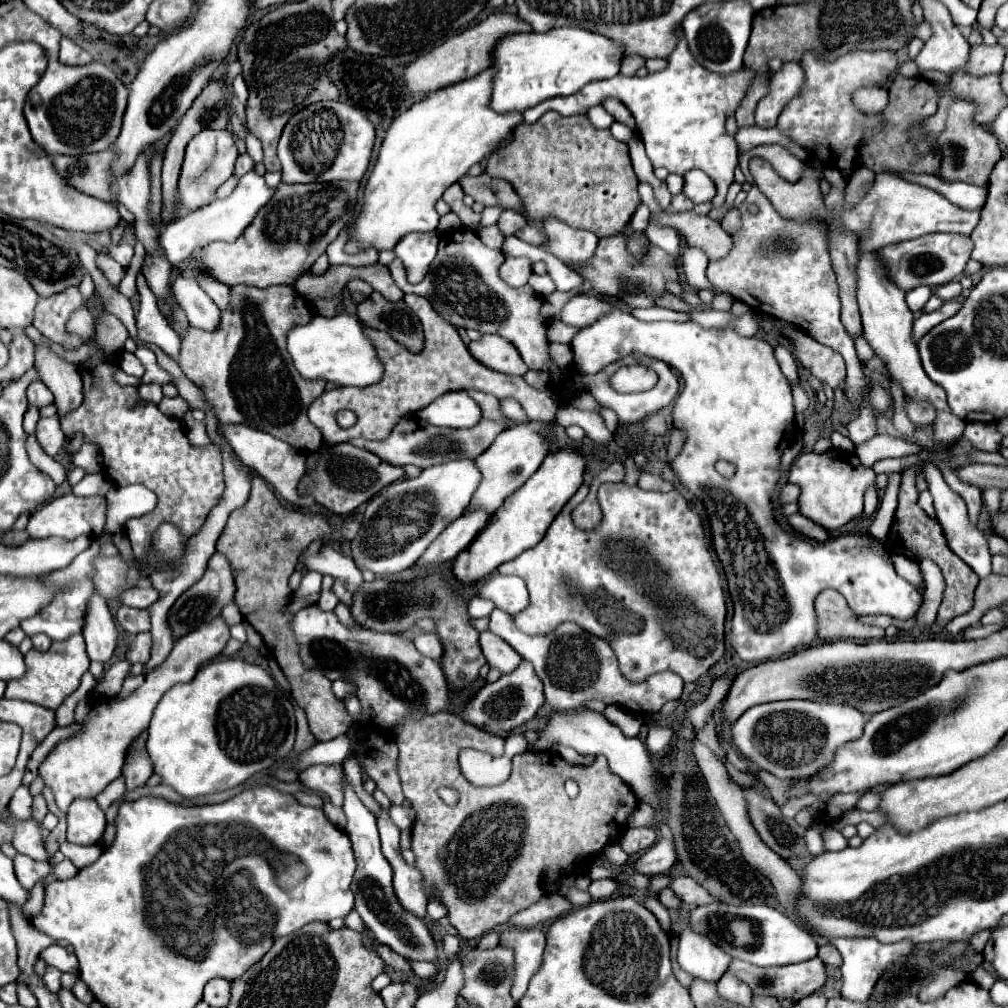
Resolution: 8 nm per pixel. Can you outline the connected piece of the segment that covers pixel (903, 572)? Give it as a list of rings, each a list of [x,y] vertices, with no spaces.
[[[891,554],[891,560],[893,560],[893,566],[897,568],[897,574],[903,576],[905,580],[911,580],[915,588],[921,586],[923,578],[921,578],[921,570],[919,570],[919,564],[901,556],[901,554]]]

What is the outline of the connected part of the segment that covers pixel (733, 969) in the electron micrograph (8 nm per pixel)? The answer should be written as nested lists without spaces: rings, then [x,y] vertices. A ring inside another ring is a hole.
[[[819,958],[791,964],[791,966],[775,966],[775,968],[759,968],[759,966],[753,966],[749,962],[743,962],[743,960],[733,960],[729,964],[729,972],[737,980],[745,982],[753,990],[753,994],[773,996],[773,998],[791,998],[791,1000],[801,1000],[801,998],[817,992],[827,980],[825,964],[821,964]]]

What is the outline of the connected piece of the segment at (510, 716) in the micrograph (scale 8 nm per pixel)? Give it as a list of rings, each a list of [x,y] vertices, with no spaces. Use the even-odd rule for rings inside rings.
[[[523,660],[517,672],[511,672],[509,676],[501,676],[493,684],[485,684],[475,694],[475,698],[467,704],[461,718],[475,726],[489,726],[493,730],[513,730],[519,728],[523,722],[531,720],[543,704],[545,704],[543,684],[539,676],[533,672],[533,666],[527,660]]]

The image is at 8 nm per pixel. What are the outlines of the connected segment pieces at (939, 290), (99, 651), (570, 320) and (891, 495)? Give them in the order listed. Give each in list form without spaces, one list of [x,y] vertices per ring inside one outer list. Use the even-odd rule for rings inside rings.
[[[947,282],[947,284],[943,284],[943,286],[937,286],[937,288],[933,290],[933,294],[935,294],[937,298],[941,298],[943,302],[953,300],[953,298],[957,298],[957,296],[961,294],[961,284],[959,284],[959,282]]]
[[[93,594],[93,600],[89,602],[89,616],[85,618],[83,638],[87,642],[87,654],[91,660],[101,664],[109,662],[117,646],[117,628],[107,602],[97,594]]]
[[[577,294],[577,296],[571,296],[571,298],[569,298],[569,302],[563,306],[563,310],[561,310],[561,320],[563,320],[565,324],[569,324],[569,326],[585,328],[589,322],[593,322],[597,316],[601,316],[601,314],[609,312],[611,308],[615,308],[615,306],[611,306],[611,304],[603,302],[603,300],[601,300],[601,298],[597,298],[597,296],[591,296],[591,294]]]
[[[897,472],[889,474],[889,486],[883,490],[881,504],[879,504],[879,508],[877,508],[877,512],[873,514],[871,524],[869,524],[869,534],[871,534],[873,538],[883,540],[883,538],[887,538],[887,534],[889,534],[889,528],[891,528],[893,518],[895,518],[899,486],[901,486],[901,474],[897,474]]]

